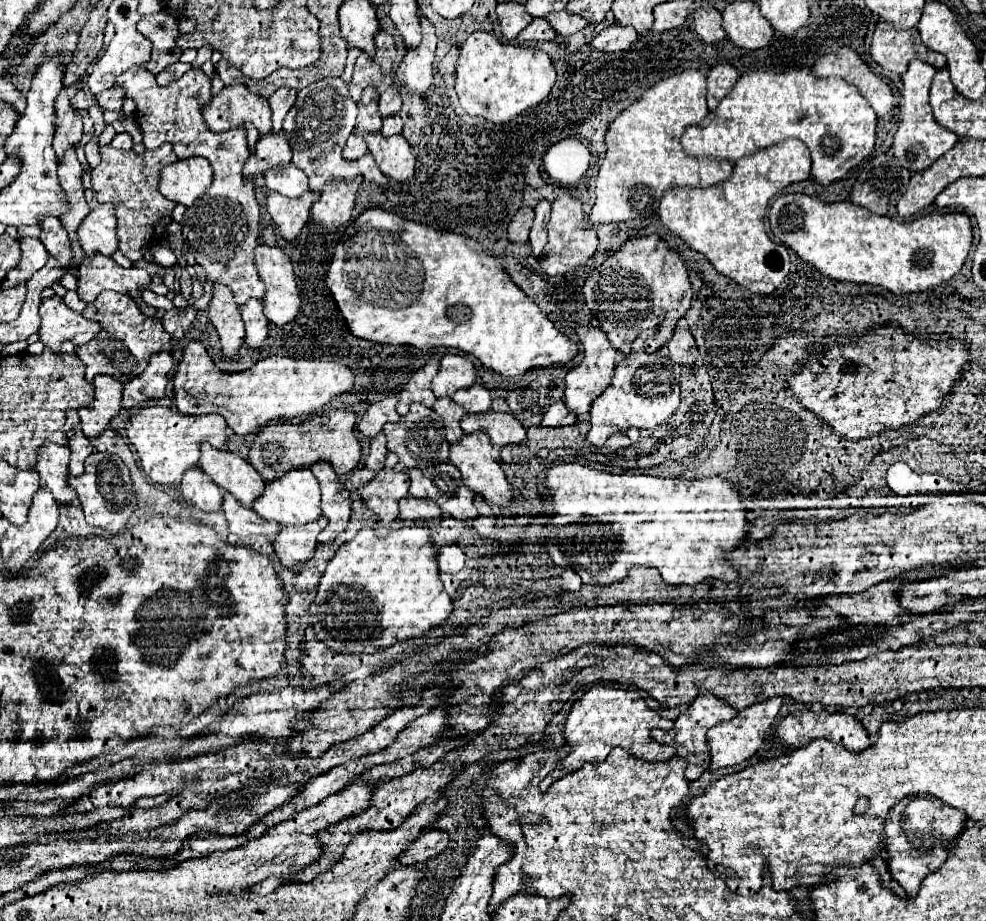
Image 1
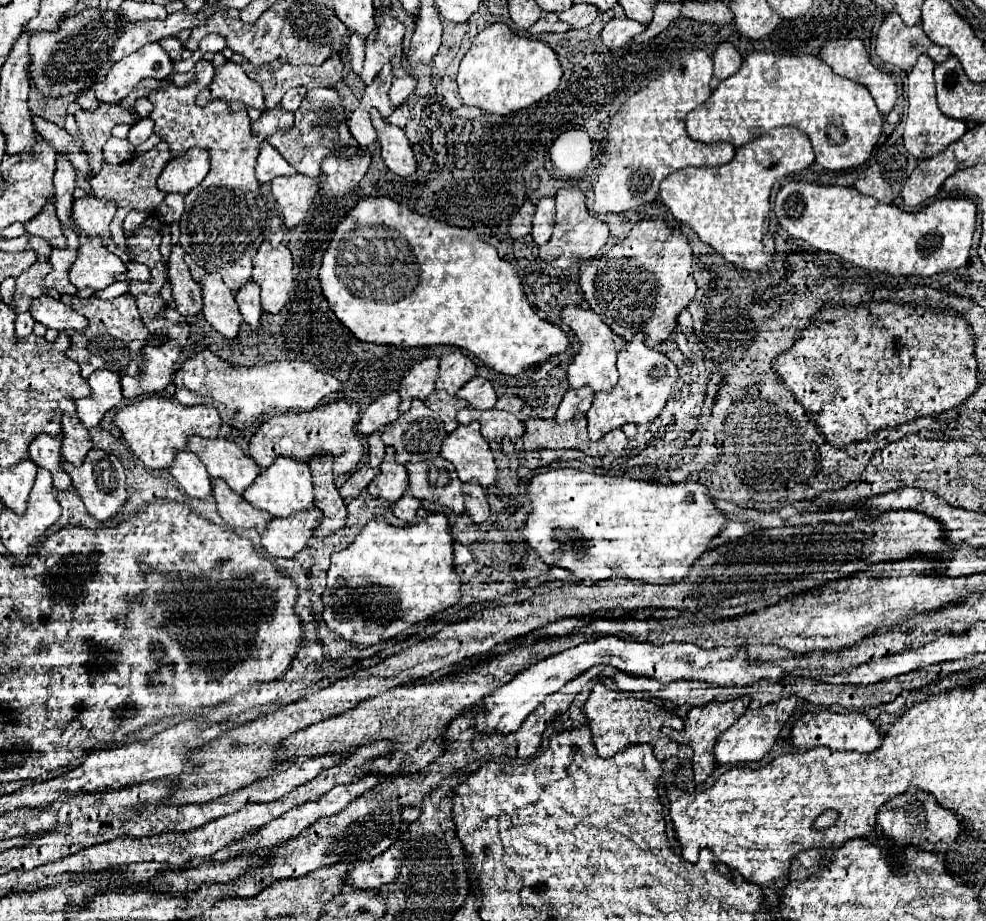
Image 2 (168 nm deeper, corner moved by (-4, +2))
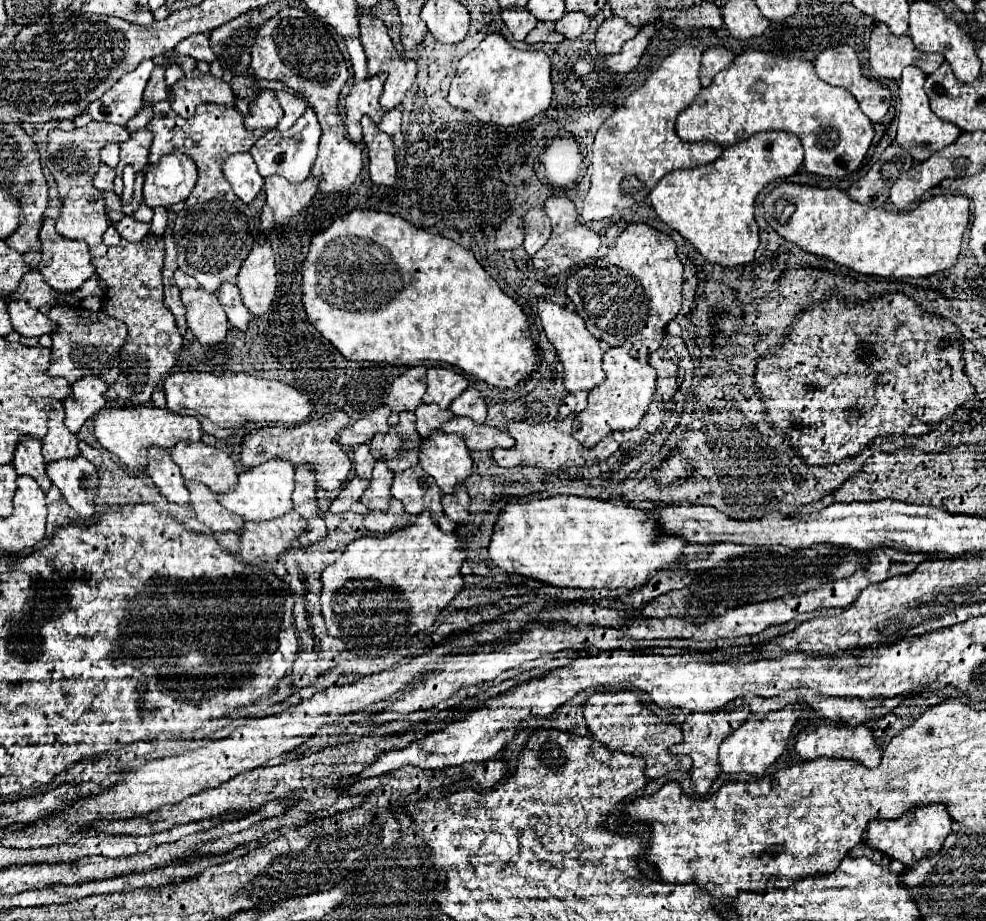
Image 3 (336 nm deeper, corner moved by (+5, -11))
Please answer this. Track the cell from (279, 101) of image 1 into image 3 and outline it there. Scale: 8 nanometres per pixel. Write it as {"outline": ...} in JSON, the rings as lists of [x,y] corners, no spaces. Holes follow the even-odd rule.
{"outline":[[[277,92],[277,100],[279,100],[279,104],[281,104],[283,112],[285,112],[283,120],[277,124],[277,130],[289,130],[297,122],[297,118],[305,112],[307,102],[303,98],[299,98],[299,96],[289,94],[289,92]]]}

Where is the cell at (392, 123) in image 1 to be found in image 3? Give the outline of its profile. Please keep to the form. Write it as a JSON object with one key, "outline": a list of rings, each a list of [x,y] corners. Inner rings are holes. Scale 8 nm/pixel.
{"outline":[[[395,108],[395,110],[385,112],[383,120],[379,122],[379,130],[385,132],[385,134],[389,134],[389,136],[393,136],[399,128],[401,128],[401,110]]]}

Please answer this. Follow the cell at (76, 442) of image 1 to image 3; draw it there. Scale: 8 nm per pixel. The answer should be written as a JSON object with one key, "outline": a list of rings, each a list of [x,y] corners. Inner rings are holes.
{"outline":[[[55,400],[51,404],[48,430],[45,438],[43,438],[43,458],[45,458],[45,462],[67,460],[67,458],[77,458],[79,456],[77,438],[65,426],[64,417],[62,402]]]}

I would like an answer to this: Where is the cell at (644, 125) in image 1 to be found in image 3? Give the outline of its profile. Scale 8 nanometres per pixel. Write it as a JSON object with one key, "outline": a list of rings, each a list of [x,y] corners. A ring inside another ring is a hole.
{"outline":[[[683,46],[663,60],[659,70],[651,72],[649,78],[631,92],[623,106],[617,108],[597,130],[593,138],[589,174],[591,174],[591,192],[583,200],[581,218],[583,220],[605,220],[615,214],[631,208],[633,204],[643,202],[651,188],[673,170],[701,168],[709,162],[715,162],[723,148],[717,144],[689,144],[679,140],[675,134],[675,118],[679,112],[693,104],[701,92],[699,82],[701,72],[701,52],[697,48]]]}

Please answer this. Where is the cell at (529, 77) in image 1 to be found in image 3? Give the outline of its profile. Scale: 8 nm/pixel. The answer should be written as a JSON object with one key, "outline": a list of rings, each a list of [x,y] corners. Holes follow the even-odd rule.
{"outline":[[[489,34],[475,50],[461,58],[447,98],[451,106],[473,112],[481,122],[513,126],[549,108],[551,96],[551,62],[547,54],[541,50],[517,50],[501,34]]]}

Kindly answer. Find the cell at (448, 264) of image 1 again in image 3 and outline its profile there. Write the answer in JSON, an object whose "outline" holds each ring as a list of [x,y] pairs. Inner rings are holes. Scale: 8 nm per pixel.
{"outline":[[[353,210],[341,218],[337,218],[327,230],[319,232],[313,236],[311,246],[309,246],[309,254],[303,262],[303,306],[307,312],[309,322],[313,322],[313,326],[347,358],[347,360],[367,360],[367,362],[389,362],[389,364],[397,364],[397,366],[411,366],[415,362],[421,360],[431,360],[431,362],[447,362],[451,366],[461,368],[463,372],[491,384],[491,386],[499,386],[499,388],[513,388],[519,380],[523,380],[527,374],[531,374],[537,366],[539,366],[539,354],[535,348],[535,342],[531,338],[529,332],[529,324],[527,318],[521,310],[521,306],[507,296],[499,284],[485,272],[485,268],[475,260],[475,256],[457,246],[457,242],[441,238],[439,234],[431,234],[423,228],[417,228],[409,222],[405,222],[399,216],[391,216],[387,212],[377,212],[377,210]]]}

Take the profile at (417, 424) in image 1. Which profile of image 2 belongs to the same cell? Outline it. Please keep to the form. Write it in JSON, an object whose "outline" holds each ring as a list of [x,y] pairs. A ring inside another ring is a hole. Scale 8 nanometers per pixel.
{"outline":[[[414,399],[410,411],[402,413],[394,423],[386,425],[384,431],[382,431],[384,445],[392,445],[396,449],[396,461],[400,465],[416,463],[416,461],[424,461],[424,459],[440,455],[440,447],[442,447],[444,437],[446,437],[444,425],[434,415],[434,411],[430,411],[420,399]]]}

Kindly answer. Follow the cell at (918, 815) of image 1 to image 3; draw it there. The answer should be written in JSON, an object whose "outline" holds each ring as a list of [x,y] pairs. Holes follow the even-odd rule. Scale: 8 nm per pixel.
{"outline":[[[929,804],[923,808],[909,810],[909,814],[905,812],[897,820],[885,820],[885,818],[871,820],[867,826],[867,844],[891,858],[897,858],[907,868],[911,868],[921,858],[937,854],[943,848],[943,842],[949,834],[951,834],[951,816],[947,808],[943,804]]]}

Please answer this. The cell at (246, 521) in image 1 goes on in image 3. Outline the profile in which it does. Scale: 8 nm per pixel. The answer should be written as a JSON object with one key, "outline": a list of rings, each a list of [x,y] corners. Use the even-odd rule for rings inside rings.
{"outline":[[[187,482],[187,488],[191,492],[191,504],[197,514],[197,520],[207,524],[213,532],[241,532],[245,520],[229,510],[225,510],[217,502],[217,494],[211,492],[205,484]]]}

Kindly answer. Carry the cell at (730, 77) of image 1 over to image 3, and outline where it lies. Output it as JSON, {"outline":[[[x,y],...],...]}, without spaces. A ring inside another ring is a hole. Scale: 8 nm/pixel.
{"outline":[[[709,48],[705,54],[703,54],[703,62],[701,62],[701,84],[703,88],[707,88],[715,74],[719,74],[721,70],[729,68],[733,62],[733,54],[725,48]]]}

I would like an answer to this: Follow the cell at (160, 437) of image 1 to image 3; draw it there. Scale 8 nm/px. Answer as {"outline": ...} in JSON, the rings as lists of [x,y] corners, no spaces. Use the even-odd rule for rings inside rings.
{"outline":[[[157,406],[135,408],[105,408],[95,416],[95,436],[103,448],[113,452],[129,470],[143,472],[147,468],[147,450],[153,446],[171,450],[177,442],[199,442],[203,436],[201,424],[193,416],[173,414]]]}

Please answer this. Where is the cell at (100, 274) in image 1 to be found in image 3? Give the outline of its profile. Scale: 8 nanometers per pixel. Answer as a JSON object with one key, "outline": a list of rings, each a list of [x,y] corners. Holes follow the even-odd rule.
{"outline":[[[45,218],[39,238],[41,238],[41,244],[43,244],[43,250],[41,250],[43,258],[41,258],[41,264],[39,264],[39,272],[43,274],[45,282],[53,290],[67,294],[67,292],[77,290],[85,280],[97,276],[97,270],[95,270],[95,266],[91,262],[89,246],[85,246],[85,242],[73,242],[73,240],[67,240],[67,238],[59,236],[55,232],[55,220]]]}

